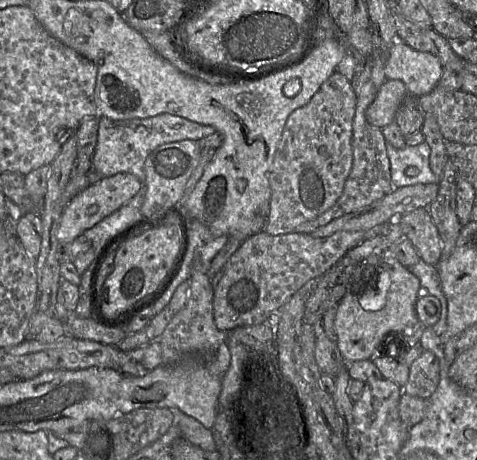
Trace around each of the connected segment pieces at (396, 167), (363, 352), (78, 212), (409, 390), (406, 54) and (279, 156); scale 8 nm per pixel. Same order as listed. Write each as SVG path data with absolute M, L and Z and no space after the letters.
M424 141L419 145L395 148L387 143L391 164L391 180L394 188L416 184L440 182L430 167L430 145Z
M389 249L377 264L363 266L362 273L366 277L361 275L351 285L352 291L347 292L338 303L335 316L337 345L346 363L373 359L378 353L387 353L392 346L396 347L397 354L420 342L426 328L415 311L420 280Z
M118 173L111 177L105 177L92 183L80 191L66 205L60 225L57 230L57 238L60 242L71 242L104 218L108 217L125 203L131 200L141 189L141 182L130 173Z
M431 351L423 353L410 366L403 392L411 396L428 399L437 389L440 381L440 361Z
M397 40L389 50L385 76L387 80L401 80L409 94L420 97L438 85L443 70L444 65L435 55L415 50Z
M335 71L308 104L290 114L268 172L271 199L265 232L295 232L296 227L317 218L339 199L353 164L356 104L351 82Z

